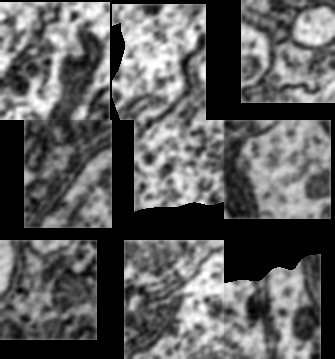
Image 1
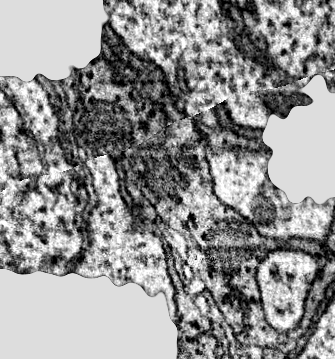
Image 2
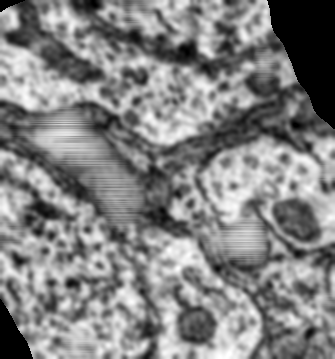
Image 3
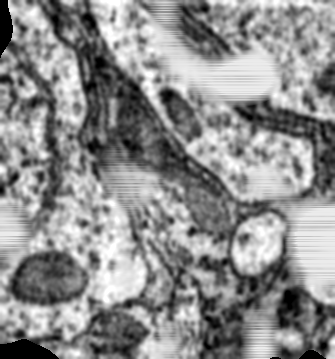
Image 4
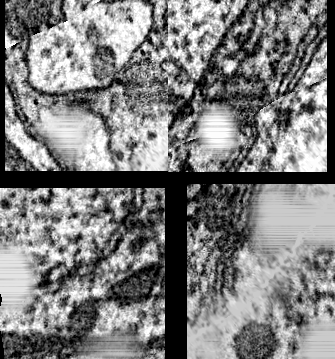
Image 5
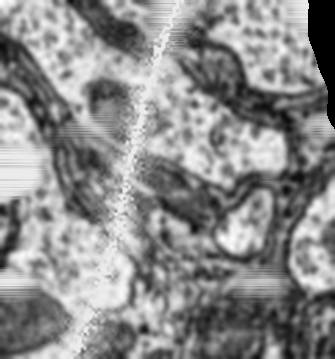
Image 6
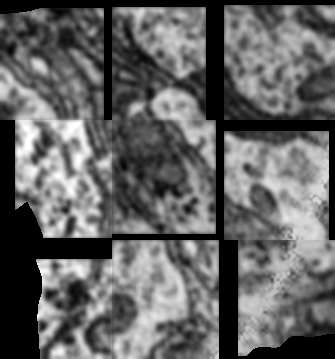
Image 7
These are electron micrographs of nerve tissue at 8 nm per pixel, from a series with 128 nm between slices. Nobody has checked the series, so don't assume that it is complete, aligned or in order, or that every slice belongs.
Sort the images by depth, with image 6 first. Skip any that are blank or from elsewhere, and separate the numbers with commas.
6, 4, 7, 2, 5, 1, 3

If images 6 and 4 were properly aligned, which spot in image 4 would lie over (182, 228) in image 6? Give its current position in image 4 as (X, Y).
(195, 226)

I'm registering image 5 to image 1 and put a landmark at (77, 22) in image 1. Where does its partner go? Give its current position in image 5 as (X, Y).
(126, 288)

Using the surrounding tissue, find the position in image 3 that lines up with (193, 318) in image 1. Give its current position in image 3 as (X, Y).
(171, 258)

